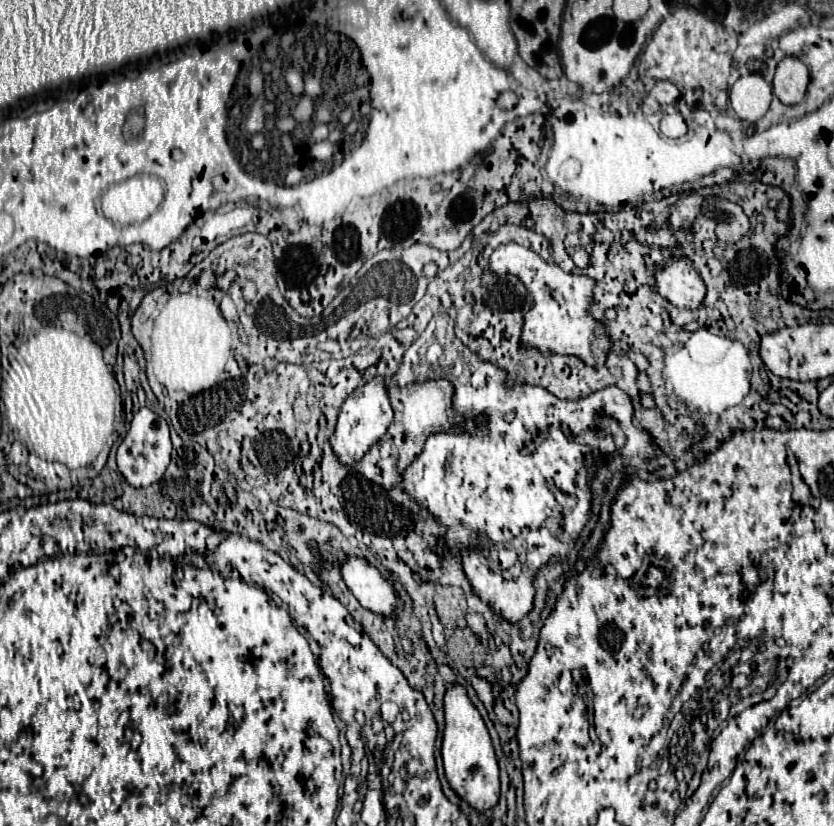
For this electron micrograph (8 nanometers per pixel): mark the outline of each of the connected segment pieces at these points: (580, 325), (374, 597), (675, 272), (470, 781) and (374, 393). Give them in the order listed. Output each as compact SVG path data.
M517 243L497 247L489 259L489 269L495 273L517 275L533 295L535 305L525 315L525 329L521 335L525 345L537 347L543 353L555 351L579 355L591 367L601 367L605 363L609 339L603 335L603 327L587 313L593 295L593 281L589 277L569 275L561 267L543 261L537 253Z
M345 555L345 561L341 563L341 577L365 609L381 617L395 617L399 595L393 583L365 557Z
M667 259L655 279L657 291L677 307L695 309L705 297L705 285L687 259Z
M451 685L443 697L445 731L443 731L443 765L451 789L461 799L499 799L499 765L491 735L483 717L467 695L463 685Z
M371 379L367 385L355 389L343 403L335 427L335 435L331 439L333 451L339 455L343 463L353 463L363 457L363 453L369 451L371 445L379 441L379 437L387 431L387 427L393 421L393 409L389 403L389 397L385 393L385 387L381 379Z

